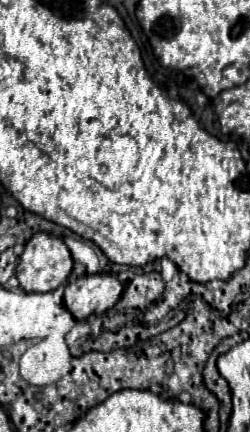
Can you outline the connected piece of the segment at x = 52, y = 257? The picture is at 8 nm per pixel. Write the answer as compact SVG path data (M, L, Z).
M36 233L24 247L16 277L24 291L46 293L66 283L72 271L72 255L60 237Z

